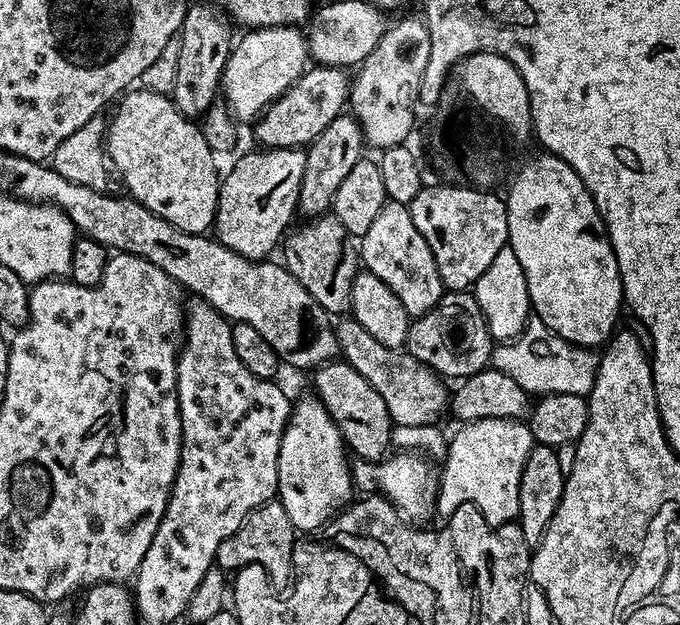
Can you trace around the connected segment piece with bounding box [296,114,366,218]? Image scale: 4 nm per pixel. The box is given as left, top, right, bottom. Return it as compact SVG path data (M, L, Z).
M342 114L318 134L306 148L306 170L302 170L302 186L296 203L299 215L307 218L323 216L332 207L334 194L338 194L338 186L346 179L346 174L354 170L354 166L365 155L366 141L360 123L351 114Z

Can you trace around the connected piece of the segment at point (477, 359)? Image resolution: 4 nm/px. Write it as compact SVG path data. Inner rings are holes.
M468 290L463 292L445 291L442 299L430 311L415 317L408 326L407 352L414 358L418 358L418 362L433 368L442 378L449 378L448 376L467 378L484 371L492 363L493 347L494 341L486 326L486 318L478 306L475 295Z

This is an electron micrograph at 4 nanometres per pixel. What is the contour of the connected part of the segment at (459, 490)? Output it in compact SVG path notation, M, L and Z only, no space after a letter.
M482 418L460 426L447 445L444 472L438 476L436 512L447 518L463 504L473 504L492 527L511 524L520 515L518 486L530 450L534 447L532 430L524 420Z

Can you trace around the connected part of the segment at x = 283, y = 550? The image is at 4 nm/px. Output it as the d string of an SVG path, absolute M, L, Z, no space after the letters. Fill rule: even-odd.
M269 502L255 508L244 519L244 525L234 534L230 534L230 538L226 538L222 546L218 546L216 558L219 567L224 568L244 568L247 564L257 564L258 567L264 568L263 575L273 585L284 583L287 585L294 576L292 548L296 545L297 539L298 533L292 527L290 514L286 514L286 510L279 502Z

